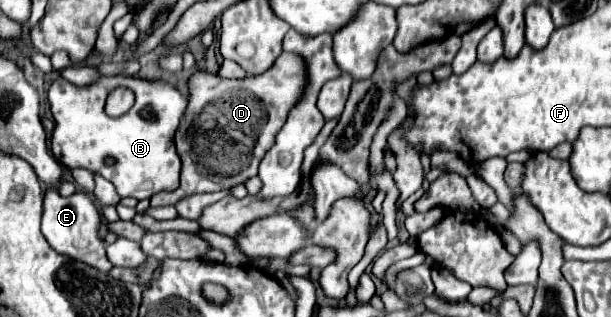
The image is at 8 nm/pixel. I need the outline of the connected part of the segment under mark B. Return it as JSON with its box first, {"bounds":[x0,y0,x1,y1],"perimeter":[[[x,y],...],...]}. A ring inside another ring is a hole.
{"bounds":[49,75,187,199],"perimeter":[[[117,75],[117,77],[101,77],[91,85],[77,87],[69,81],[55,79],[49,89],[49,103],[51,113],[55,119],[55,129],[51,135],[51,153],[53,157],[67,169],[89,169],[93,173],[103,175],[107,181],[111,181],[121,197],[135,197],[135,199],[149,199],[151,195],[159,191],[175,191],[181,175],[181,159],[175,149],[175,131],[181,123],[181,115],[187,107],[187,97],[179,93],[179,89],[167,81],[149,81],[141,79],[139,75]],[[115,87],[129,87],[135,93],[135,105],[129,113],[123,117],[109,117],[105,113],[105,99],[111,89]],[[111,157],[115,163],[107,165],[105,159]]]}

